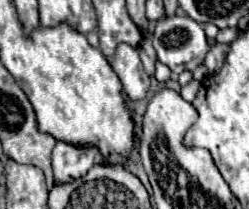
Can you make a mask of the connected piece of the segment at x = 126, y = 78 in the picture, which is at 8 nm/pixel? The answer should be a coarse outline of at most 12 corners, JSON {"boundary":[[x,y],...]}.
{"boundary":[[118,44],[110,66],[124,96],[140,100],[150,88],[138,48]]}

